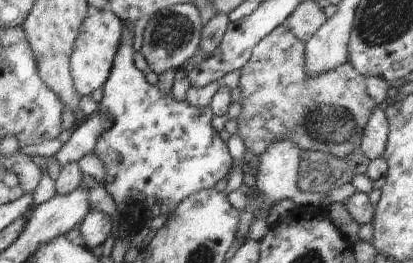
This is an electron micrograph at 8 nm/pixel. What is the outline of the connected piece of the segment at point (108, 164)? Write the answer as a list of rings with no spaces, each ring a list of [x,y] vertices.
[[[123,24],[123,35],[113,67],[107,81],[102,85],[103,98],[98,103],[97,115],[108,118],[112,124],[98,137],[92,151],[105,166],[104,187],[115,202],[120,219],[130,218],[129,230],[139,230],[149,219],[157,215],[173,214],[177,206],[190,195],[215,187],[231,168],[233,158],[227,144],[221,140],[218,131],[212,126],[214,115],[210,107],[193,107],[187,99],[177,100],[171,92],[162,92],[157,85],[149,84],[146,75],[133,62],[132,35]]]

